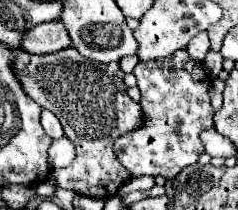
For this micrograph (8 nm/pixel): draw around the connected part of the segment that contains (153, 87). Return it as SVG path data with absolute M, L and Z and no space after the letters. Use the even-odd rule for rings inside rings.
M177 50L165 60L139 62L133 74L141 90L139 106L143 112L143 122L139 128L115 140L115 156L133 178L163 176L165 180L171 180L185 166L195 164L205 152L199 134L213 128L215 110L207 94L211 78L201 62L187 58L187 50Z

